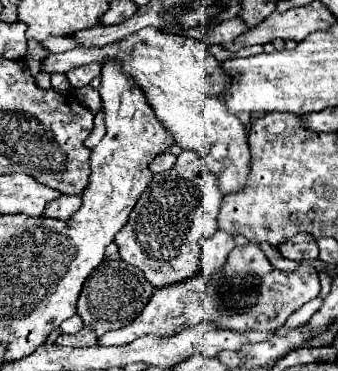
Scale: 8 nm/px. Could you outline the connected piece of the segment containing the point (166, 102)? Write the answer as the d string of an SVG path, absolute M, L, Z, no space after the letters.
M146 27L126 37L122 43L112 43L110 47L94 47L92 51L82 51L76 47L64 53L50 54L40 63L40 71L50 75L68 73L78 65L94 61L102 63L102 59L106 57L122 61L122 69L130 77L134 77L134 81L146 91L146 97L156 111L156 117L172 133L174 141L182 149L196 149L202 157L206 171L218 175L220 191L224 195L242 189L250 161L248 135L240 119L232 115L226 107L224 93L228 79L220 63L210 55L202 41Z

